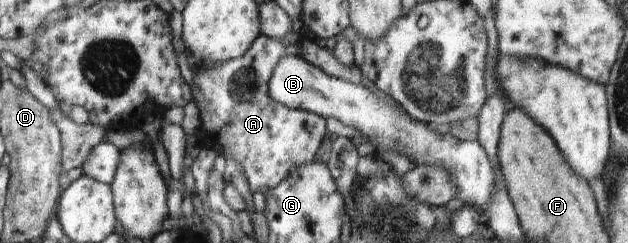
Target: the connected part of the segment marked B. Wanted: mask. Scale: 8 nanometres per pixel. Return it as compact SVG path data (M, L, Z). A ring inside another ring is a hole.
M299 55L283 56L278 61L268 81L268 92L273 101L289 109L299 108L315 112L325 119L335 117L341 123L358 129L362 135L375 137L375 155L379 155L381 159L384 159L384 154L388 151L404 155L403 149L406 149L412 155L413 163L417 161L418 164L443 164L456 183L455 198L475 207L481 213L487 204L490 204L494 179L499 174L499 169L495 170L490 164L488 155L476 139L459 141L449 134L441 135L434 132L429 125L414 120L405 111L405 115L401 115L394 104L385 103L363 84L352 84L347 80L327 75Z

